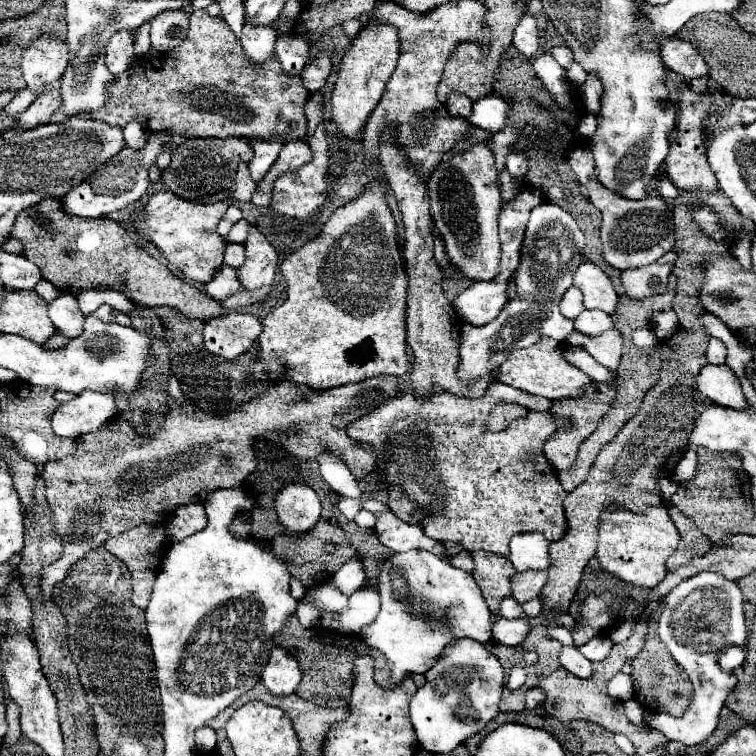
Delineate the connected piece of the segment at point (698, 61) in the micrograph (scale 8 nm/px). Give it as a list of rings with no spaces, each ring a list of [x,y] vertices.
[[[667,38],[661,44],[659,56],[673,72],[685,78],[697,78],[697,76],[709,74],[705,60],[693,48],[691,42],[685,42],[679,38]]]

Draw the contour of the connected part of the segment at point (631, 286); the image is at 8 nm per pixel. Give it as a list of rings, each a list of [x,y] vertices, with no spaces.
[[[667,252],[657,262],[647,268],[633,268],[621,272],[621,284],[625,288],[625,296],[631,300],[643,300],[647,296],[655,296],[667,292],[667,278],[677,260],[677,252]]]

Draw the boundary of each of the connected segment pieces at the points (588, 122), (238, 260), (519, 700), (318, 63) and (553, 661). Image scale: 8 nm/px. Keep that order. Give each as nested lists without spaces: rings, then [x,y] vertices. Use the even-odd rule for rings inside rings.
[[[585,114],[585,116],[581,118],[581,122],[579,122],[579,132],[591,138],[593,132],[595,132],[595,126],[597,126],[597,118],[595,118],[595,114]]]
[[[227,244],[227,250],[225,250],[225,262],[229,266],[243,266],[245,262],[245,246],[243,244]]]
[[[521,686],[519,690],[505,690],[503,698],[501,698],[501,710],[503,712],[519,712],[525,708],[525,694],[527,694],[529,686]]]
[[[319,54],[311,64],[307,64],[303,68],[301,78],[303,78],[303,84],[307,86],[307,90],[317,92],[325,84],[329,72],[331,72],[331,60],[329,60],[329,56]]]
[[[533,626],[531,632],[527,634],[527,644],[531,644],[533,650],[539,652],[539,666],[535,666],[531,670],[533,676],[545,678],[545,676],[549,676],[549,674],[553,674],[555,670],[561,668],[559,652],[561,652],[563,644],[559,640],[551,638],[547,634],[545,626]]]

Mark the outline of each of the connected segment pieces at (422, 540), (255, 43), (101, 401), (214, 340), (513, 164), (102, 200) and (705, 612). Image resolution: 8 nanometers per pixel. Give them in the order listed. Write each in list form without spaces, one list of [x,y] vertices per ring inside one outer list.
[[[373,500],[373,502],[365,502],[367,510],[375,510],[375,512],[383,512],[383,516],[379,516],[379,522],[375,526],[379,540],[395,550],[395,552],[409,552],[409,550],[427,550],[435,556],[447,558],[447,548],[443,542],[437,542],[429,536],[423,534],[423,530],[419,530],[419,526],[409,526],[405,522],[401,522],[395,514],[393,514],[388,506]]]
[[[243,26],[241,46],[251,64],[265,64],[275,56],[275,40],[277,36],[269,26],[265,28],[251,28]]]
[[[85,390],[85,394],[79,394],[77,400],[73,398],[69,402],[59,404],[51,424],[55,434],[65,438],[77,438],[81,434],[97,430],[115,414],[117,414],[117,406],[113,396]]]
[[[225,314],[205,322],[205,348],[225,360],[245,354],[261,334],[261,322],[253,314]]]
[[[509,154],[507,156],[507,172],[511,172],[513,180],[523,180],[523,176],[527,172],[527,158],[523,158],[521,154]]]
[[[165,130],[165,132],[147,132],[147,144],[145,148],[123,148],[115,158],[111,158],[111,162],[107,162],[105,166],[99,166],[99,170],[95,170],[95,174],[91,174],[91,178],[87,178],[87,182],[79,184],[75,190],[67,192],[63,196],[63,210],[71,216],[81,216],[81,218],[101,218],[105,214],[123,210],[135,202],[139,202],[149,188],[149,168],[157,164],[157,156],[163,150],[175,150],[177,140],[187,140],[185,136]]]
[[[699,572],[679,586],[675,586],[663,598],[657,598],[647,604],[647,610],[659,614],[659,638],[669,648],[671,656],[693,682],[695,694],[691,706],[681,718],[669,714],[651,714],[645,716],[645,726],[663,732],[669,740],[683,742],[685,746],[701,744],[717,728],[719,715],[727,694],[737,684],[735,674],[727,674],[719,668],[719,652],[727,646],[743,646],[747,642],[745,610],[743,610],[743,592],[735,580],[729,580],[717,572]]]

